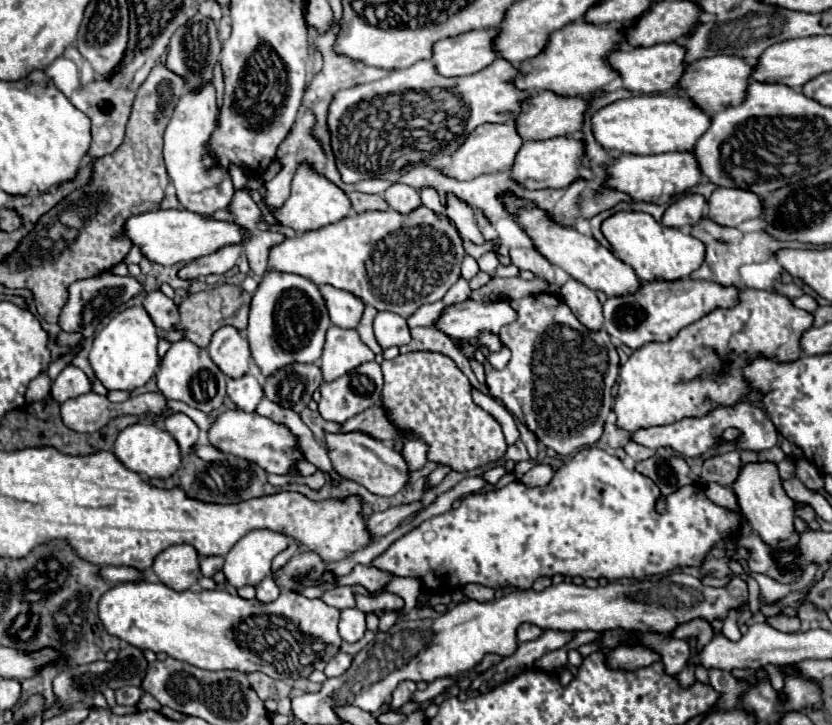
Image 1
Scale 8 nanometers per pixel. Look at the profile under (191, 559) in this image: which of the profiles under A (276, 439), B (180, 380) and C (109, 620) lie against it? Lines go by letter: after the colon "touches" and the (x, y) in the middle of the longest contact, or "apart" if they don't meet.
A: apart
B: apart
C: touches (174, 589)

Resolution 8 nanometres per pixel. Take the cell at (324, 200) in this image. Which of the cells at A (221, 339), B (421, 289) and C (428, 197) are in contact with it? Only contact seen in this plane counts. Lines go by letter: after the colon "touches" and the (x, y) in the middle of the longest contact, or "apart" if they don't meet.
A: apart
B: touches (327, 225)
C: apart

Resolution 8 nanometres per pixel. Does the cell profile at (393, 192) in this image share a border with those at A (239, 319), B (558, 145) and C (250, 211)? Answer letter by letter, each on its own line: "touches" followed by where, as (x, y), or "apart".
A: apart
B: apart
C: apart

